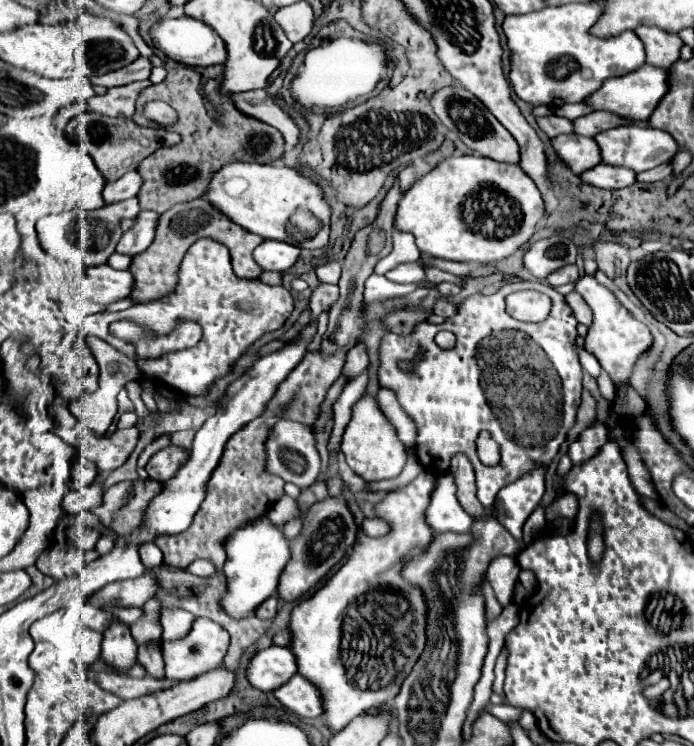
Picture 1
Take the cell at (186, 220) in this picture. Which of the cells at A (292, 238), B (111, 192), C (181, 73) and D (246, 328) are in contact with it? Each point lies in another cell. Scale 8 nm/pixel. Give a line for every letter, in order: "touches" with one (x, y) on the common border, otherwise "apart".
A: touches (230, 219)
B: apart
C: touches (180, 203)
D: touches (185, 254)

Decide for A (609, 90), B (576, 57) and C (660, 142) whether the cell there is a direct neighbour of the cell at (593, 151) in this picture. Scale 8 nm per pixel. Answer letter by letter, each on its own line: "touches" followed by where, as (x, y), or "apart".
A: apart
B: apart
C: touches (599, 148)

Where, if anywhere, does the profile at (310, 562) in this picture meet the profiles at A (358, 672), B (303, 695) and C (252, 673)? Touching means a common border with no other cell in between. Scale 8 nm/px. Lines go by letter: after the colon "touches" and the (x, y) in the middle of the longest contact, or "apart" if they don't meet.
A: touches (356, 541)
B: apart
C: apart

